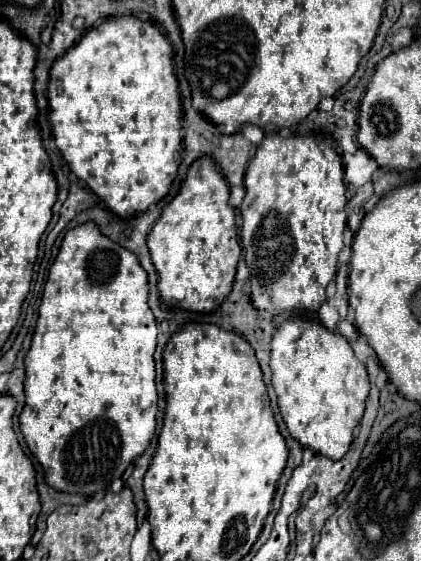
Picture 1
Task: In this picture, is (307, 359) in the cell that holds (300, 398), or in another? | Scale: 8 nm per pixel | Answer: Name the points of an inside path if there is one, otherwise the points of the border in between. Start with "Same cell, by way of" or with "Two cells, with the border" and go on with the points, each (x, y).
Same cell, by way of (305, 379)

